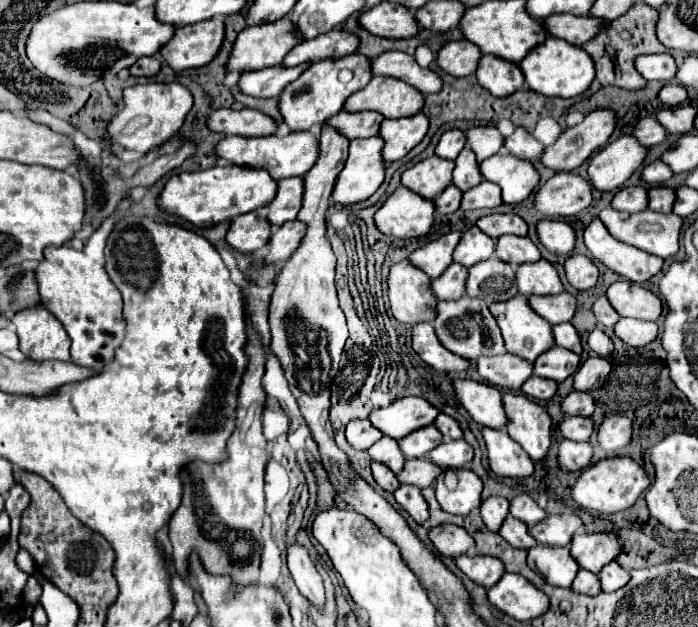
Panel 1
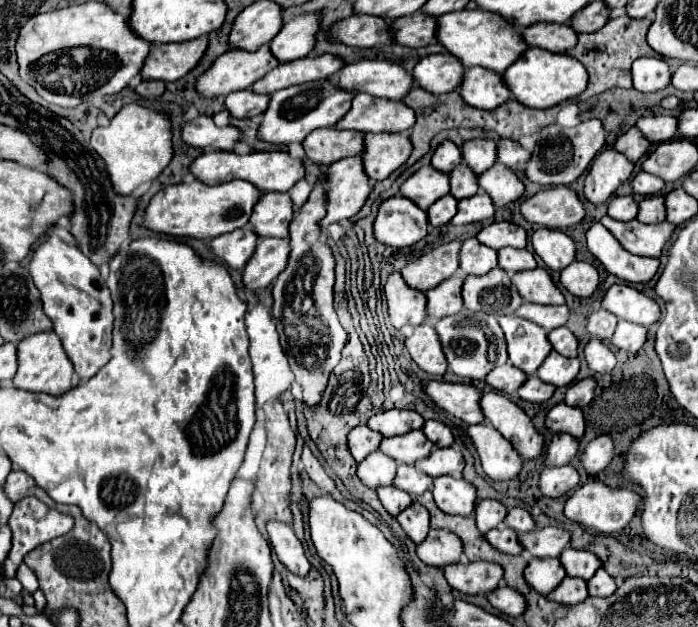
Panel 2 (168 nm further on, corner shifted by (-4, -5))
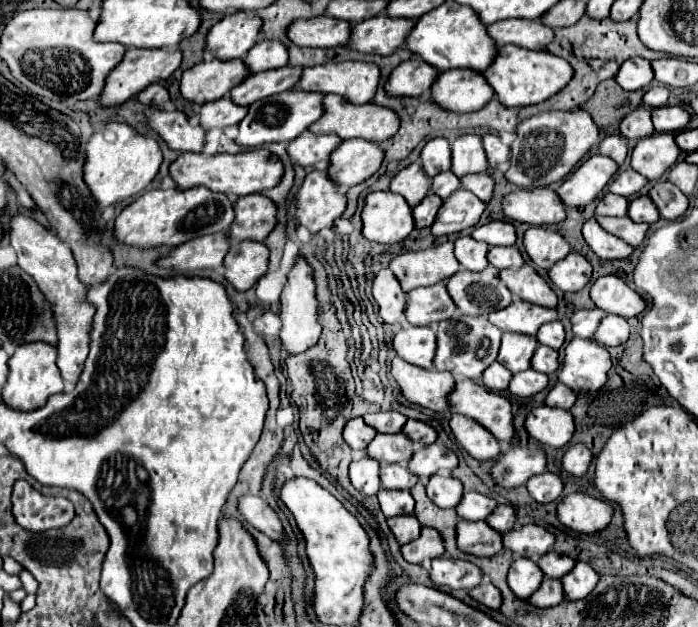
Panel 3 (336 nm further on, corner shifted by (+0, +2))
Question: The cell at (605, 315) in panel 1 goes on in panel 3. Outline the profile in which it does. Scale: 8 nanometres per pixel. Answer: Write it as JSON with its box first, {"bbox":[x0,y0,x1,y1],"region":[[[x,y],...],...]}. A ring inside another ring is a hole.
{"bbox":[571,309,605,339],"region":[[[581,309],[571,315],[571,327],[577,337],[591,339],[605,313],[601,309]]]}

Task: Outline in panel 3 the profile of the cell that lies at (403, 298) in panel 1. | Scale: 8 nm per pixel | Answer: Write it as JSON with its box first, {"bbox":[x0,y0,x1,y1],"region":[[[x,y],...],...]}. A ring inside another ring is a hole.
{"bbox":[371,269,405,323],"region":[[[381,269],[373,277],[371,293],[379,305],[379,315],[385,323],[397,323],[405,311],[405,293],[391,273],[391,269]]]}

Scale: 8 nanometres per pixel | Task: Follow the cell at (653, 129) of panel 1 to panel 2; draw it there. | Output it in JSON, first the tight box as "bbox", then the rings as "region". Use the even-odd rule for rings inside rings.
{"bbox":[613,126,651,162],"region":[[[635,126],[629,128],[623,136],[619,136],[617,142],[613,144],[615,150],[623,152],[633,162],[637,162],[641,156],[645,156],[647,150],[649,150],[649,146],[651,146],[651,142],[645,136],[641,136],[641,132]]]}

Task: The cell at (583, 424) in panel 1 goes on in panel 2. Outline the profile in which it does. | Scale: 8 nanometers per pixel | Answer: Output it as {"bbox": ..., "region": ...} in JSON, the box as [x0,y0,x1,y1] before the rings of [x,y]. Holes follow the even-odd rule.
{"bbox":[545,432,579,466],"region":[[[559,432],[547,446],[545,466],[565,466],[577,456],[577,452],[579,440],[575,440],[575,436],[567,436],[567,432]]]}

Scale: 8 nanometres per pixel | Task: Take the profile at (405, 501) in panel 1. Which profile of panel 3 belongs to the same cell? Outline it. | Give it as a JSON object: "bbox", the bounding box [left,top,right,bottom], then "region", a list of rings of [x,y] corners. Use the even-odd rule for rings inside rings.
{"bbox":[387,515,421,545],"region":[[[415,515],[391,517],[391,519],[387,519],[387,525],[393,531],[393,535],[395,535],[399,545],[405,545],[405,543],[413,541],[415,537],[419,537],[419,531],[421,531],[421,525],[415,519]]]}

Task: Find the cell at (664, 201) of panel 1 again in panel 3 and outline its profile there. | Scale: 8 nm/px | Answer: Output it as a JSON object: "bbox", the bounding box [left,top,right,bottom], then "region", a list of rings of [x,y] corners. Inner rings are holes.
{"bbox":[627,195,659,225],"region":[[[641,195],[641,197],[635,197],[631,203],[629,203],[629,213],[627,213],[633,221],[637,223],[649,223],[653,225],[655,221],[659,221],[659,213],[657,213],[657,207],[655,203],[647,197],[647,195]]]}

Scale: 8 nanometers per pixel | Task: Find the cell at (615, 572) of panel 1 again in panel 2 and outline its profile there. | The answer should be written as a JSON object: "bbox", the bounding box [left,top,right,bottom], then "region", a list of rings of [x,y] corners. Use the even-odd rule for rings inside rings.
{"bbox":[587,568,617,596],"region":[[[599,568],[587,584],[589,584],[589,596],[611,596],[617,590],[615,578],[609,576],[605,568]]]}

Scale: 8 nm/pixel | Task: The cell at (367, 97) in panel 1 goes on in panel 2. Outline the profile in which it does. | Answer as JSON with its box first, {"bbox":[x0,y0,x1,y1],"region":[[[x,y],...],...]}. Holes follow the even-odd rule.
{"bbox":[335,94,415,132],"region":[[[357,94],[351,110],[335,124],[335,128],[359,132],[405,132],[413,128],[415,112],[403,102],[375,100],[375,96]]]}

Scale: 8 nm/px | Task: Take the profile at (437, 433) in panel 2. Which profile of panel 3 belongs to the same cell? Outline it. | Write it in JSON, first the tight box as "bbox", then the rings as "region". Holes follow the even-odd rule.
{"bbox":[403,419,437,445],"region":[[[409,419],[409,421],[405,423],[403,433],[405,433],[411,441],[423,443],[423,445],[431,445],[431,443],[437,439],[437,433],[435,433],[433,427],[429,427],[429,425],[423,423],[423,421],[413,421],[413,419]]]}

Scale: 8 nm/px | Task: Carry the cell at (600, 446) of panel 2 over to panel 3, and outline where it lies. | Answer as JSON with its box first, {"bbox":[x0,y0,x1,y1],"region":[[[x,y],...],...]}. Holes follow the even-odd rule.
{"bbox":[561,443,591,477],"region":[[[581,443],[571,445],[561,459],[561,467],[573,477],[581,477],[589,469],[589,463],[591,463],[591,449]]]}

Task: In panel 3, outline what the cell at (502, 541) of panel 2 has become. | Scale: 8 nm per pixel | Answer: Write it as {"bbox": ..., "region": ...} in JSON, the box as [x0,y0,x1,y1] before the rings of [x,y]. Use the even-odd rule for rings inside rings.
{"bbox":[457,521,503,557],"region":[[[459,521],[457,523],[457,547],[463,553],[475,557],[493,557],[503,549],[501,533],[491,529],[485,521]]]}

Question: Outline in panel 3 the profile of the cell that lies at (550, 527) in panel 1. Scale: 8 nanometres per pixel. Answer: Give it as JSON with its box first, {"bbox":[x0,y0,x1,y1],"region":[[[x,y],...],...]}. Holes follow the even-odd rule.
{"bbox":[503,525,555,561],"region":[[[523,525],[503,535],[503,547],[519,557],[539,561],[547,551],[553,549],[555,535],[541,525]]]}

